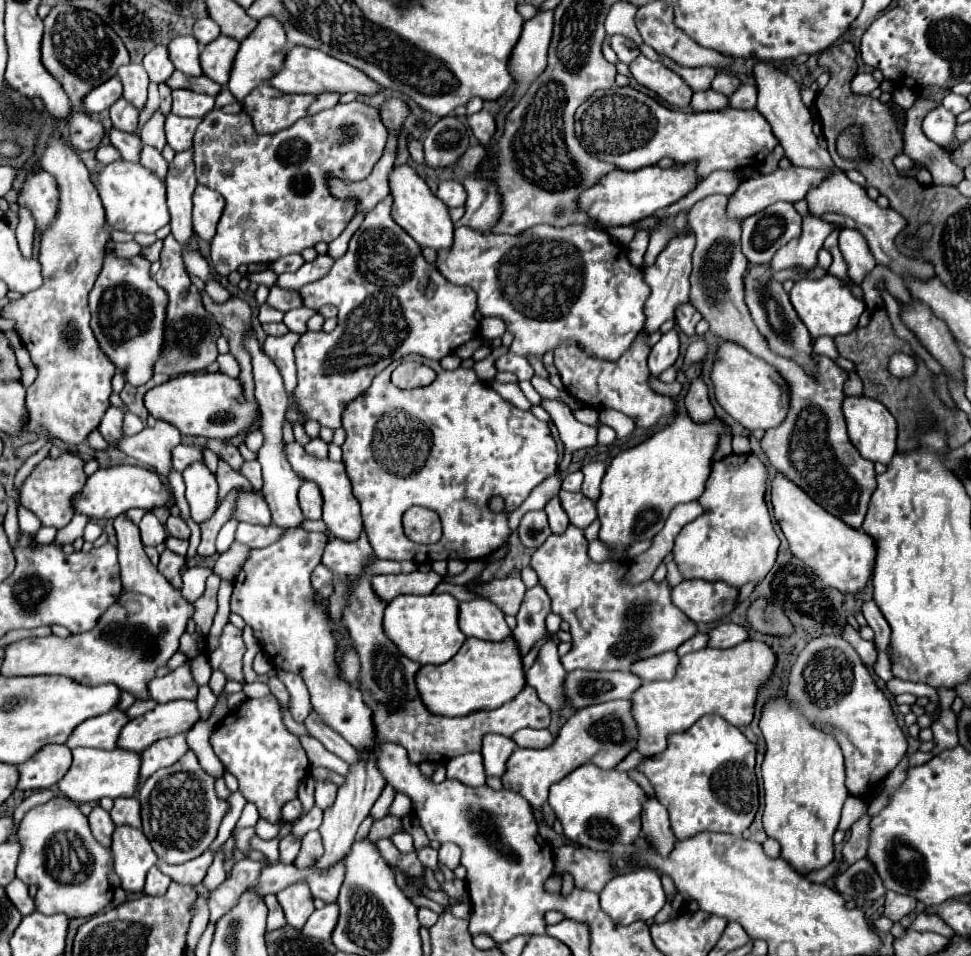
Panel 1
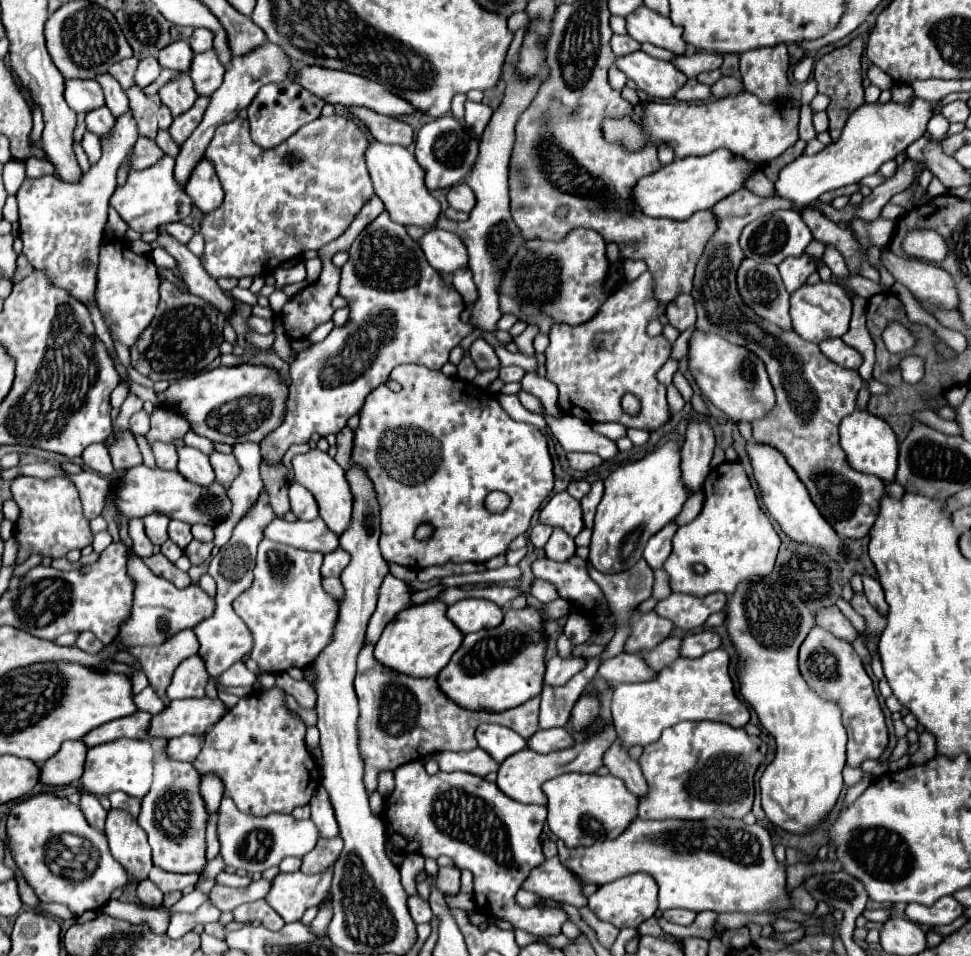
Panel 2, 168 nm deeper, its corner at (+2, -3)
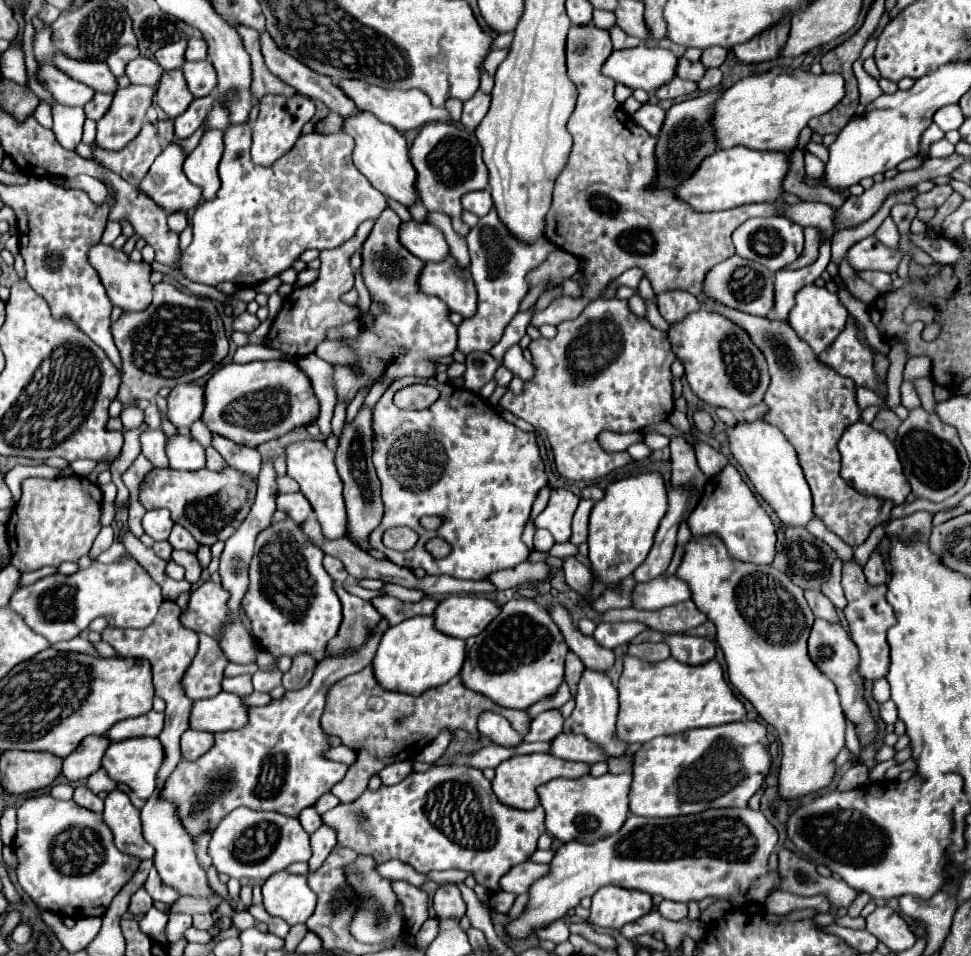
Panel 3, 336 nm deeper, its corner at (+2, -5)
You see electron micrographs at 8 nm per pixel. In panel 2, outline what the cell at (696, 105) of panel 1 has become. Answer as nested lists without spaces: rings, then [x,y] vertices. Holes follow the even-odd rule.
[[[687,79],[687,83],[675,93],[675,99],[679,101],[707,101],[709,97],[709,87],[699,83],[697,79]]]

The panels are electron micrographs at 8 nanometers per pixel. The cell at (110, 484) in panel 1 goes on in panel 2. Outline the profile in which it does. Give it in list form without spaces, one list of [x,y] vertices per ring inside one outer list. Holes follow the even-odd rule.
[[[139,465],[129,469],[119,483],[119,495],[115,499],[119,513],[129,517],[145,517],[151,513],[163,513],[169,519],[177,519],[189,525],[217,525],[231,511],[231,501],[227,497],[227,485],[213,481],[209,487],[195,485],[187,481],[179,471],[161,471],[157,467]]]

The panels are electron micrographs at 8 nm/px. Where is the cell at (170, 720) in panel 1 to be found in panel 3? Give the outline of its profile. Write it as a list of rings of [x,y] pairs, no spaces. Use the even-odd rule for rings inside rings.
[[[221,691],[211,699],[193,701],[189,729],[221,733],[229,729],[241,729],[247,723],[247,707],[241,703],[241,697]]]

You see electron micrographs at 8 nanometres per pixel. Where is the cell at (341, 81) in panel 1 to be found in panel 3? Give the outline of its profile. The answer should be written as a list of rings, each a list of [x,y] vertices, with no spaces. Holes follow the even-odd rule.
[[[341,79],[341,81],[333,81],[337,87],[341,87],[341,91],[345,95],[349,95],[349,99],[353,99],[353,103],[361,109],[361,111],[369,111],[373,113],[379,121],[385,121],[389,125],[393,125],[397,131],[409,131],[415,127],[421,127],[425,123],[431,121],[449,121],[449,113],[441,107],[433,107],[429,97],[419,91],[419,89],[411,89],[411,91],[391,91],[391,89],[381,89],[375,85],[369,85],[365,81],[353,81],[353,79]]]

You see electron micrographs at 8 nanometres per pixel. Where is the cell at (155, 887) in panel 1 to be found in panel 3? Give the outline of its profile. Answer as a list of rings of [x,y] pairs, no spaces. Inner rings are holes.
[[[141,887],[137,889],[137,893],[131,897],[131,905],[129,905],[129,913],[139,917],[143,913],[147,913],[153,907],[153,897],[147,895],[147,891]]]

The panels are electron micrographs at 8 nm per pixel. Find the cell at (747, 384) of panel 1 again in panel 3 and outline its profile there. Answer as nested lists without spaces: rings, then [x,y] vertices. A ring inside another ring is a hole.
[[[699,309],[681,323],[671,325],[669,341],[677,359],[685,365],[685,379],[693,393],[713,407],[745,411],[759,405],[769,389],[769,373],[763,353],[751,343],[749,335],[719,313]]]

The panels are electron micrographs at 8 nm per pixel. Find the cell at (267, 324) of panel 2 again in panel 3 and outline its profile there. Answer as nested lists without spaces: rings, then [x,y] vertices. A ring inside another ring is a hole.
[[[241,313],[235,321],[233,321],[233,329],[235,331],[241,331],[241,333],[251,333],[251,331],[255,331],[257,327],[259,327],[259,319],[257,319],[257,315],[251,315],[251,313]]]

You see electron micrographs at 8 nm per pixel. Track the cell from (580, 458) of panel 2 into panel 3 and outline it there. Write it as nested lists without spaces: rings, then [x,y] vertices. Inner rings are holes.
[[[595,299],[585,311],[571,321],[557,325],[557,335],[553,339],[531,341],[529,351],[533,355],[535,377],[525,383],[521,395],[507,391],[499,405],[523,421],[531,423],[535,429],[543,429],[549,437],[557,471],[567,479],[597,479],[609,471],[623,467],[631,461],[629,453],[605,453],[597,443],[597,435],[605,429],[615,433],[637,431],[645,425],[655,425],[667,421],[673,411],[673,391],[671,391],[671,363],[675,359],[671,351],[669,337],[663,331],[653,331],[649,323],[635,321],[633,311],[629,311],[627,301],[621,299]]]

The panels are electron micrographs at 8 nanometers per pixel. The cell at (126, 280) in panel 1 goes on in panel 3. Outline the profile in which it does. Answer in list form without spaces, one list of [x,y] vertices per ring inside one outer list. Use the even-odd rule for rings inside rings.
[[[97,243],[97,245],[91,247],[89,263],[97,269],[111,303],[115,307],[121,307],[123,313],[145,311],[145,307],[149,307],[151,291],[153,291],[153,285],[149,281],[149,277],[151,277],[151,265],[149,263],[145,263],[145,261],[135,263],[135,261],[129,259],[129,255],[125,251],[115,249],[111,245],[105,245],[105,243]]]

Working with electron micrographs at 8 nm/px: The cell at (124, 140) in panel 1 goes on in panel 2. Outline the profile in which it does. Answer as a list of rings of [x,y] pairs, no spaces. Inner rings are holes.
[[[105,105],[99,107],[99,109],[89,111],[89,113],[87,113],[87,119],[85,119],[87,129],[89,129],[91,133],[95,133],[97,137],[109,135],[109,131],[111,131],[111,127],[113,127],[113,121],[115,121],[115,117],[111,115],[109,109],[105,109]]]

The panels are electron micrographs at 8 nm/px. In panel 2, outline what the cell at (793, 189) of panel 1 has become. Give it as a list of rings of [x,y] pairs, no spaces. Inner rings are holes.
[[[915,95],[909,105],[895,101],[863,103],[857,111],[849,115],[843,133],[835,143],[827,145],[821,153],[813,157],[801,155],[799,159],[781,169],[779,179],[775,183],[777,195],[791,199],[795,207],[805,207],[811,201],[819,199],[819,195],[823,195],[825,191],[859,183],[863,177],[877,173],[883,163],[893,161],[901,151],[905,151],[925,133],[927,121],[933,117],[933,109],[937,105],[939,101],[925,101]]]

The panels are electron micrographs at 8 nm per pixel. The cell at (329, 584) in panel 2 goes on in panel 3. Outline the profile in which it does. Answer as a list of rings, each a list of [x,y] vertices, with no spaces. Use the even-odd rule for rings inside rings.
[[[341,585],[335,587],[335,593],[343,605],[343,621],[337,635],[327,645],[327,655],[361,647],[367,635],[371,633],[371,627],[375,627],[381,619],[371,601],[363,601],[351,595]]]

